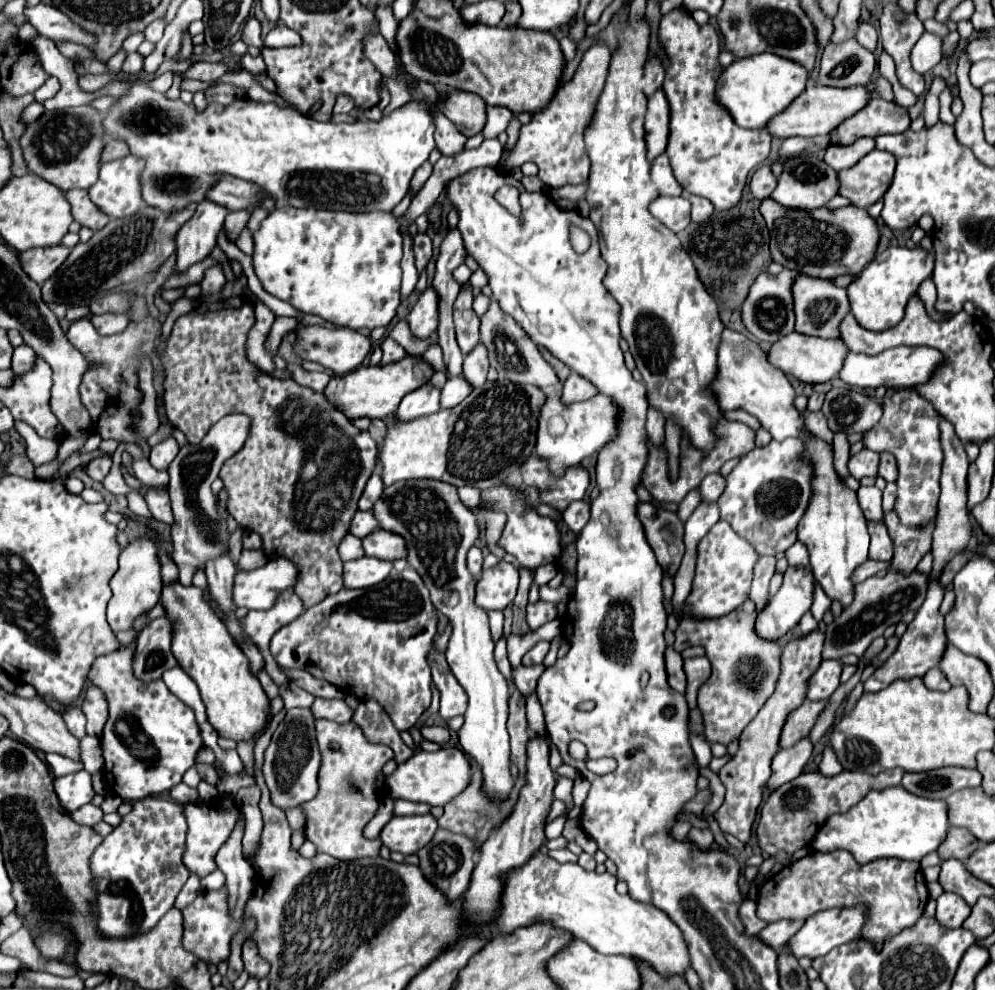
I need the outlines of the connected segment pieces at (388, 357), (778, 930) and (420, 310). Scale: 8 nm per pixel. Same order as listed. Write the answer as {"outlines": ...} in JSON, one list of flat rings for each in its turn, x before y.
{"outlines":[[[387,338,383,344,381,344,381,350,383,350,383,360,381,360,381,364,391,364,391,362,397,362,397,360,401,360,407,352,405,352,405,348,401,348,395,340,391,340,391,338]],[[779,920,779,922,773,922,773,924,767,924,759,934,757,938,761,942,765,942,767,946,779,950,781,946,785,946,785,942,801,928,803,920]],[[429,286,417,300,417,304,413,306,413,310,407,316,407,322,411,326,411,332,417,338,427,338,429,334,433,334,437,330,437,304,439,304,439,296,435,292,433,286]]]}

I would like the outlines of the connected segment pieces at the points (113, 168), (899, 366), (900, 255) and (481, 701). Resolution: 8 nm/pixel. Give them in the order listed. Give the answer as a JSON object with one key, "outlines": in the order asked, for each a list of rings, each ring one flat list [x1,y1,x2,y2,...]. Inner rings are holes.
{"outlines":[[[129,154,119,160,103,162,99,180,89,188,91,202,109,218,137,214,145,204,141,198,141,172,145,160]],[[897,346,897,348,889,348,877,356,869,356,869,354,855,354,849,352,845,356,845,364,839,372,839,378,849,384,849,386,859,386,859,388,877,388,877,386,885,386,885,388,911,388,915,384,927,382,931,372,943,362,941,352,933,350,933,348,909,348,909,346]],[[893,246,877,254,877,258,869,266,865,266,863,272,857,276,857,280,853,280,851,286,847,288,851,300,851,312,857,318,857,322,863,328,871,328,875,332,893,328,897,322,903,320,905,306,913,296,917,296,919,284,931,278,933,266,935,266,933,252,921,246,915,248]],[[403,480,387,486,373,506,373,514,381,528,403,536,407,546,407,564,423,578,431,592,433,606,449,618,453,632,445,658,453,676,469,696,465,722,457,732,459,742,461,748,481,764,485,792,503,800,513,786,513,778,509,774,509,734,505,728,509,692,507,680,493,660,495,642,489,634,487,612,473,602,475,576,467,570,465,562,467,550,481,534,477,522,479,516,461,502,453,484,445,484,441,480]]]}

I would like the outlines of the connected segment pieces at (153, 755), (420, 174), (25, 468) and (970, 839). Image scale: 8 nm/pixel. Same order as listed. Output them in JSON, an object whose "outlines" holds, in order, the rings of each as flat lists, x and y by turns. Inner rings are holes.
{"outlines":[[[135,640,121,644,117,652,97,658,89,672,89,682,105,692,109,704,109,718,101,734,105,780,117,796,131,802,169,792,195,764,195,754,203,748,193,710,177,700,163,680,137,680,131,666,133,652]],[[425,162,421,168,417,168,417,172,413,174,413,182,411,182,411,192,413,194,417,194,421,188,423,188,423,184,425,184,425,180,431,176,431,162]],[[17,454,9,460,9,464,5,464,5,472,7,474,17,474,27,479,35,478,35,466,31,464,31,460,25,454]],[[949,828,949,836,945,836,945,840,941,842,941,848,937,848,937,854,943,860,961,860,965,862,969,858,969,854,973,850,979,848,979,840,975,836,971,836,965,828]]]}

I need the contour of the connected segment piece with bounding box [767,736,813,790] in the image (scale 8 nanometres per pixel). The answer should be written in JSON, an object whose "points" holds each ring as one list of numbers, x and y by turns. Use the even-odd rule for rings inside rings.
{"points":[[809,736,797,740,797,744,793,744,787,750,779,750,771,764,773,774,767,782,767,788,777,790,781,784,791,782,795,776,799,776,803,772,803,766,811,758,811,752,813,752,813,744]]}

